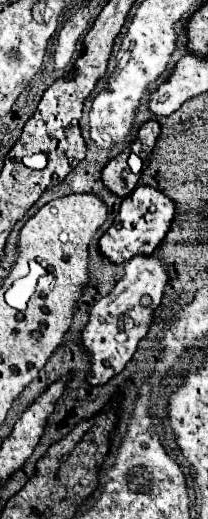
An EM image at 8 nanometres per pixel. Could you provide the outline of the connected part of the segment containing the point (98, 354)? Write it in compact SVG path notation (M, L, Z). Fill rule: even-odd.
M153 254L153 256L135 256L125 264L123 278L115 284L115 288L103 296L99 302L95 302L89 310L89 322L81 330L79 342L83 344L83 350L91 358L89 374L85 382L89 386L103 386L113 376L117 376L125 364L131 360L131 356L137 350L139 340L147 334L153 310L159 306L163 290L167 284L167 270L165 264ZM149 296L153 302L153 308L143 308L141 298Z

